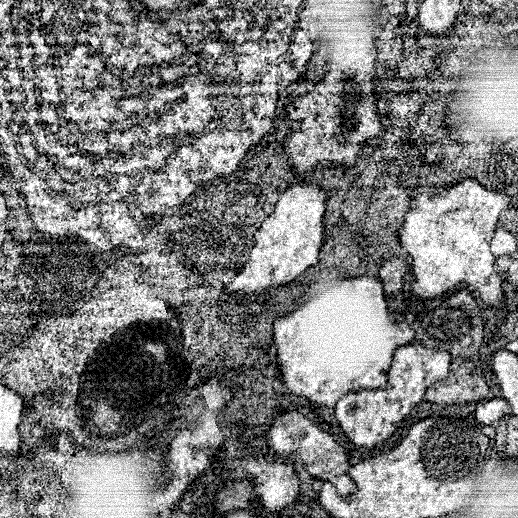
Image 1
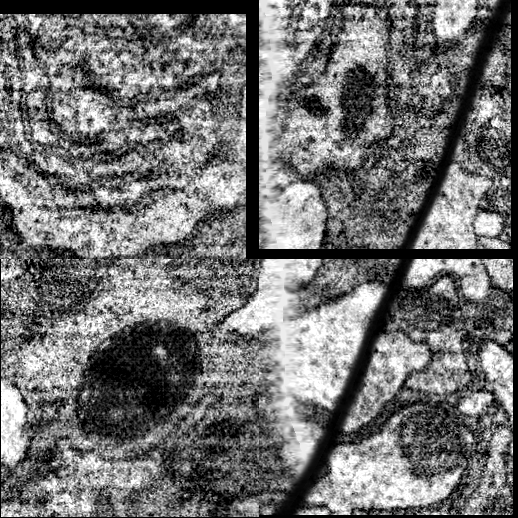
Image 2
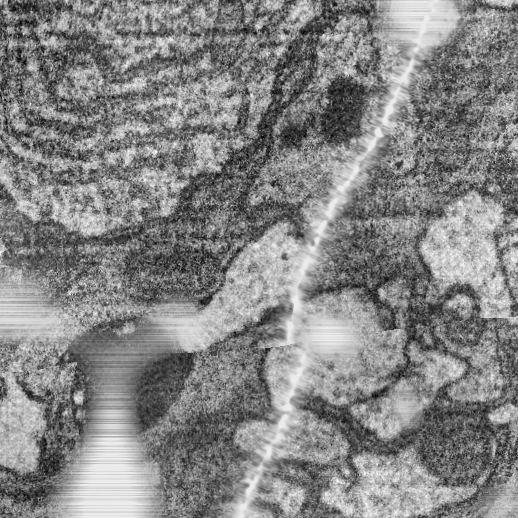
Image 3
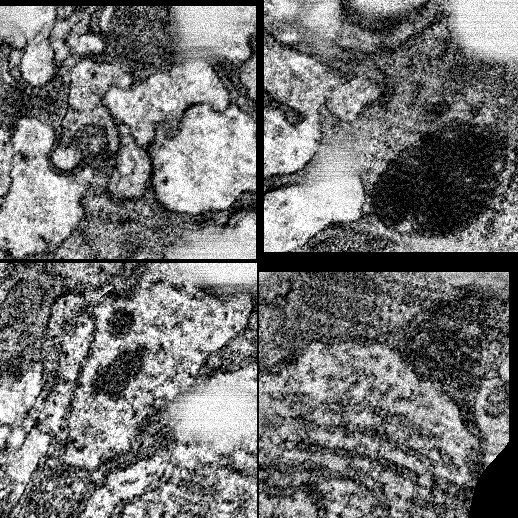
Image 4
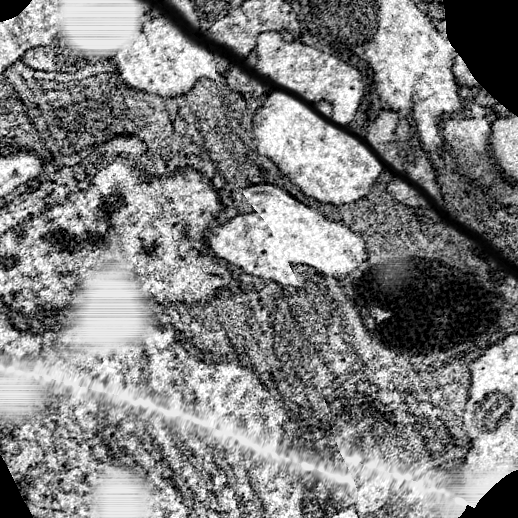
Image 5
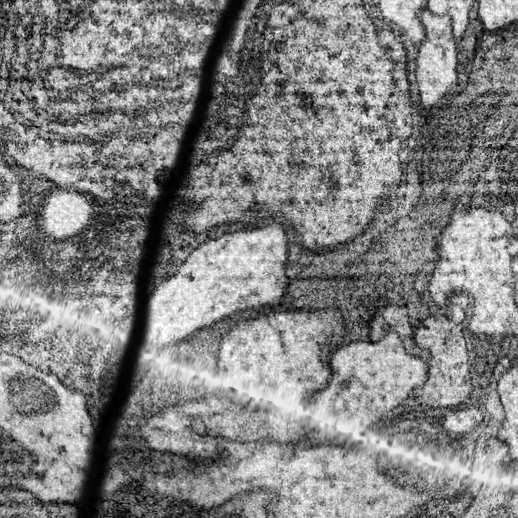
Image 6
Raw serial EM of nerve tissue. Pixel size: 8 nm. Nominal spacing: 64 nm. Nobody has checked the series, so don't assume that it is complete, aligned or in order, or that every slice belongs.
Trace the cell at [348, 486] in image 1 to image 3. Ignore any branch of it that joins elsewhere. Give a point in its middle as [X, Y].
[296, 434]

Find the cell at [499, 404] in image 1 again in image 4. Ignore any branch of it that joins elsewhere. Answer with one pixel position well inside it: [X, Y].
[89, 43]

